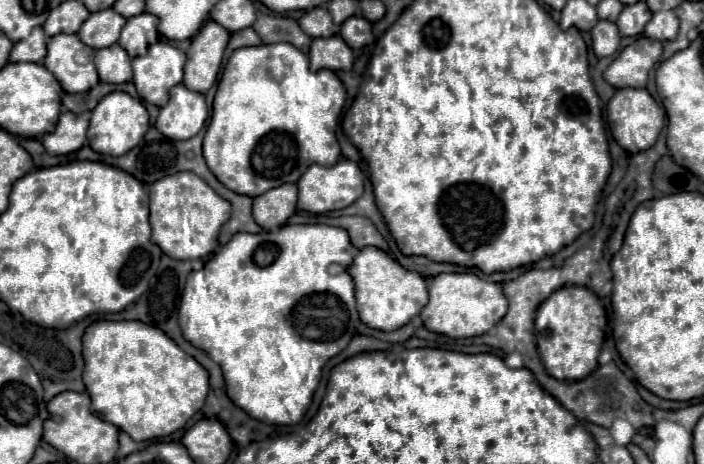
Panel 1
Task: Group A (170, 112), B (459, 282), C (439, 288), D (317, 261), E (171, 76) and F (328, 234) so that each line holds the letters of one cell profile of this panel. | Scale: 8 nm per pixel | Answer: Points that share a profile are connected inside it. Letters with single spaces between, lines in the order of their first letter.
A
B C
D F
E

